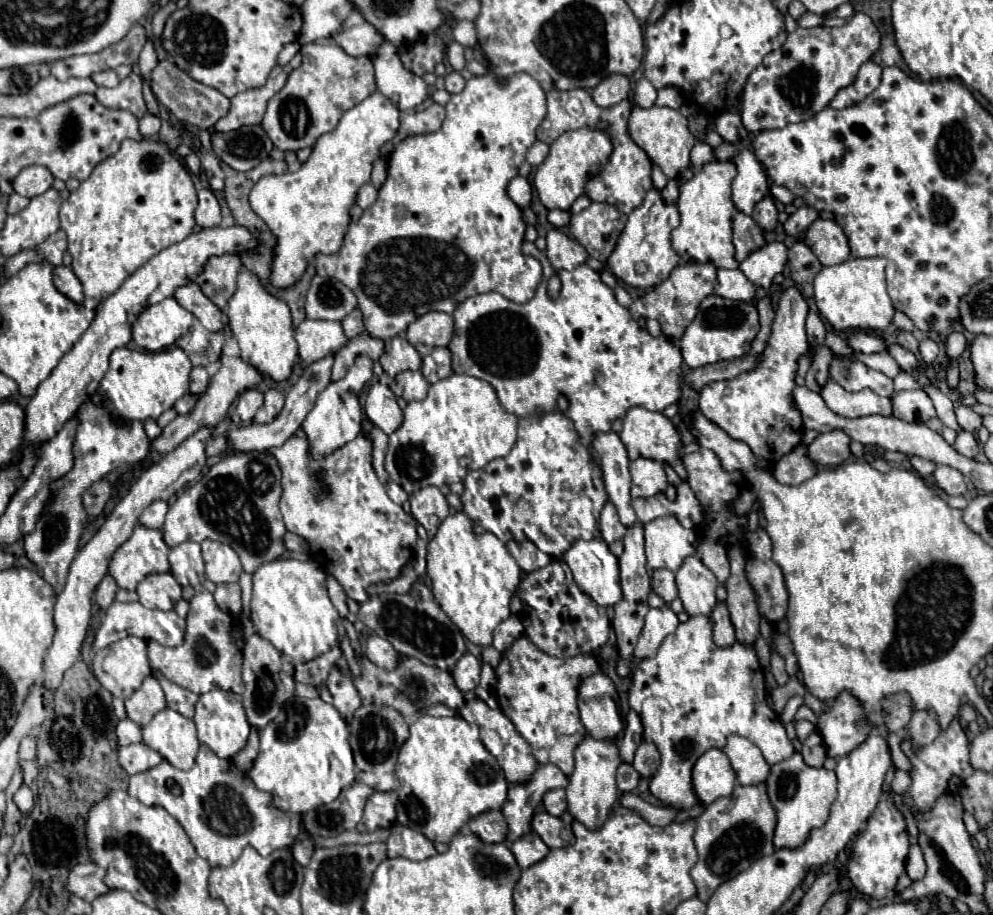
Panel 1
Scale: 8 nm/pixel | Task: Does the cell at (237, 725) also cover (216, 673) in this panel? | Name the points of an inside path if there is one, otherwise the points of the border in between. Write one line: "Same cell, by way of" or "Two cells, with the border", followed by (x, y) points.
Two cells, with the border (199, 695), (206, 694), (217, 688), (242, 695)

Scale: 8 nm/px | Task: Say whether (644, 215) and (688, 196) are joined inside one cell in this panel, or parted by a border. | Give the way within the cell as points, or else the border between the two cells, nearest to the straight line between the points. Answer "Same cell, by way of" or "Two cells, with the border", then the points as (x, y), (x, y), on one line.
Two cells, with the border (676, 203), (680, 214), (680, 224), (677, 229), (672, 231), (671, 240), (673, 248), (682, 258), (682, 263)

